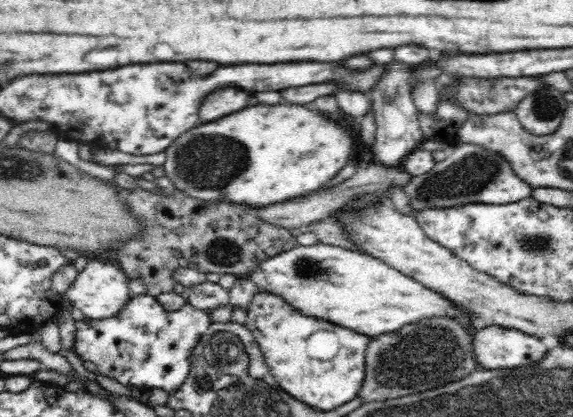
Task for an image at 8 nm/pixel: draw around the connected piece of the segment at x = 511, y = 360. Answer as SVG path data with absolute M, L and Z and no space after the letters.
M490 326L474 334L474 356L488 370L536 364L546 352L548 348L536 336L518 330Z

